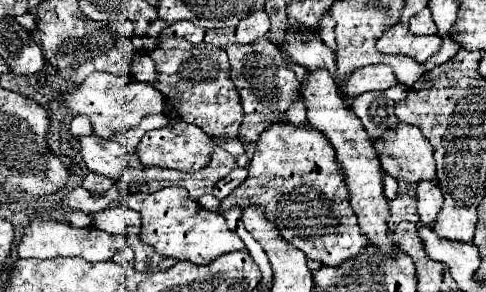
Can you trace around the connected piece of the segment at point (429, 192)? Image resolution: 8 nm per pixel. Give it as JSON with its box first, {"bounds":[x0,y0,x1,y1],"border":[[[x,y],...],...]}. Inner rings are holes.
{"bounds":[416,182,442,226],"border":[[[420,182],[418,190],[416,190],[416,196],[418,196],[420,222],[432,226],[436,222],[436,216],[438,216],[440,208],[442,208],[440,186],[436,186],[432,182]]]}

